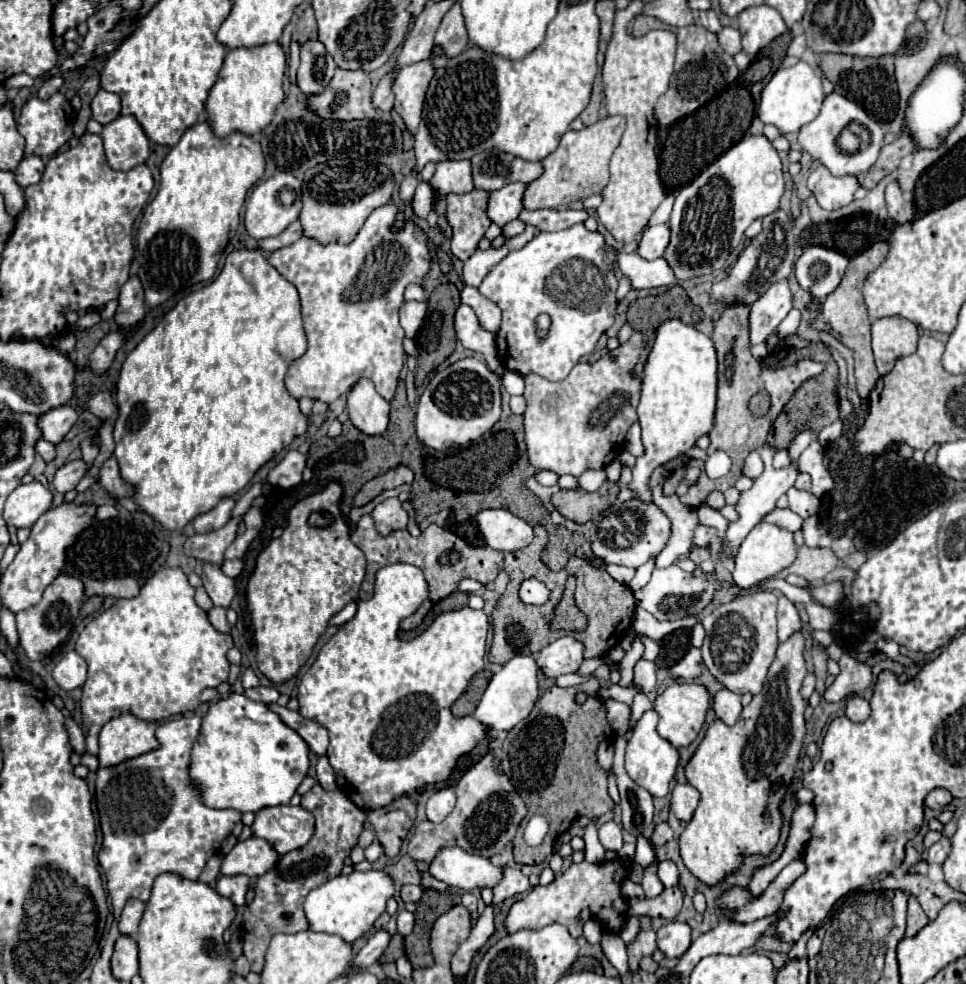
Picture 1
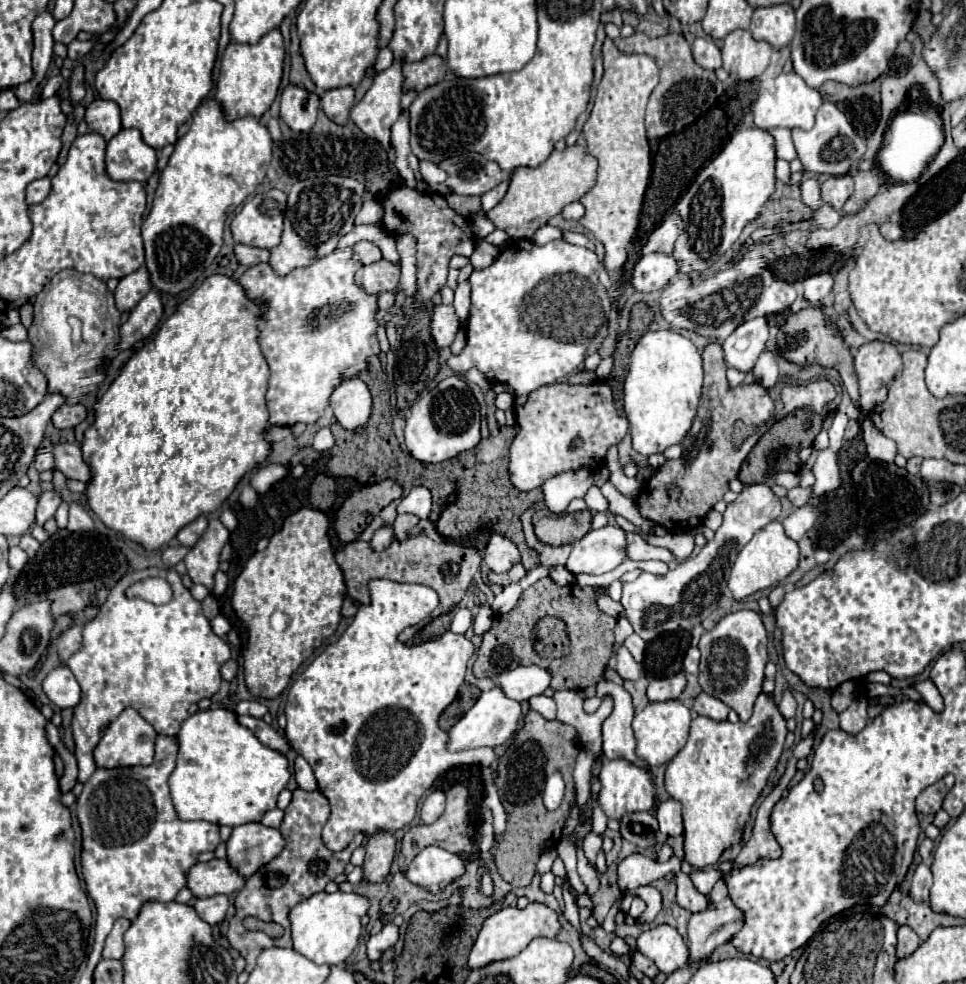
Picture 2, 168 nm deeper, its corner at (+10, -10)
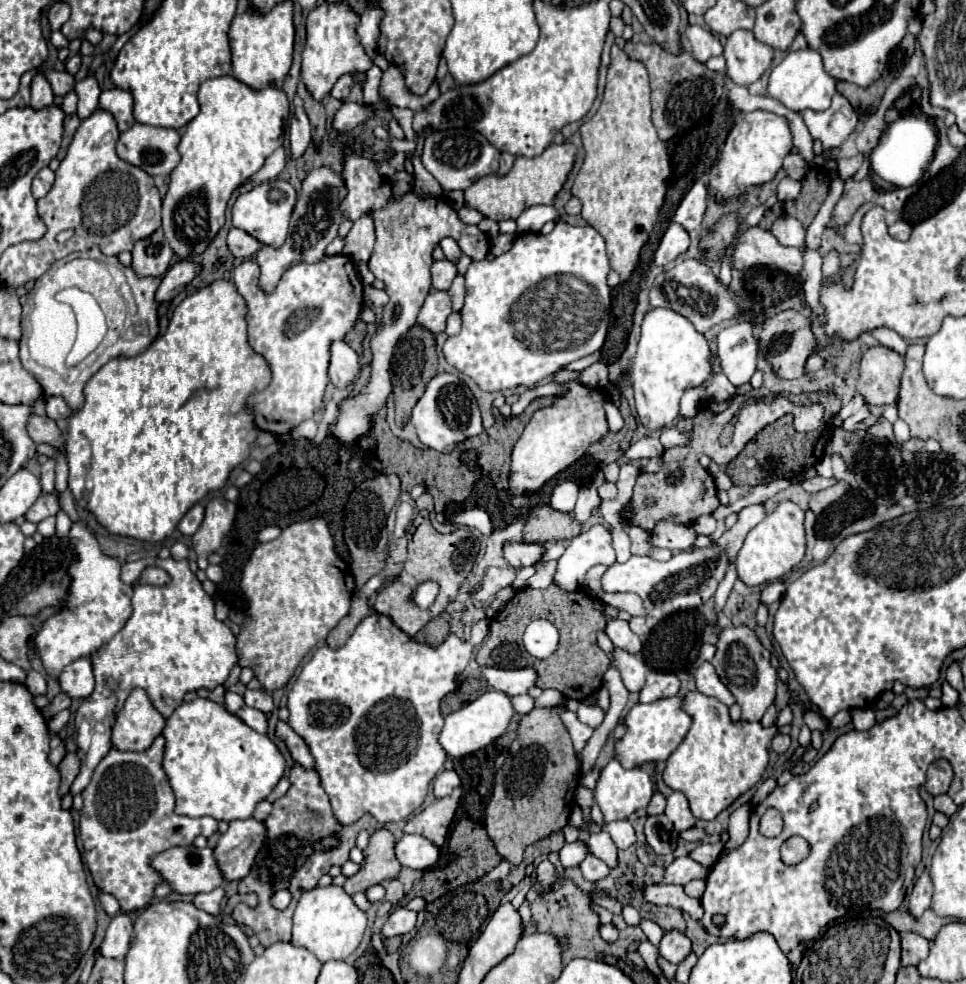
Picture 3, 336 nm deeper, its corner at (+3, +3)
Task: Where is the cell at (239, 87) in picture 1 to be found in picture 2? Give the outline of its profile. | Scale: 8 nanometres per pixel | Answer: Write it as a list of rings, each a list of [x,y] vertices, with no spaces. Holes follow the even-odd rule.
[[[279,29],[269,31],[257,45],[229,43],[221,57],[221,75],[217,81],[215,99],[221,105],[223,117],[235,121],[241,117],[261,117],[277,97],[283,75],[285,47]]]

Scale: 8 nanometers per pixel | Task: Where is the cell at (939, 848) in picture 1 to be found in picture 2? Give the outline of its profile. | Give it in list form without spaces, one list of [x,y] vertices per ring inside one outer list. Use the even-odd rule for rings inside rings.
[[[919,863],[915,873],[913,873],[913,883],[911,883],[911,897],[915,901],[927,901],[929,899],[929,889],[933,885],[933,873],[927,863]]]

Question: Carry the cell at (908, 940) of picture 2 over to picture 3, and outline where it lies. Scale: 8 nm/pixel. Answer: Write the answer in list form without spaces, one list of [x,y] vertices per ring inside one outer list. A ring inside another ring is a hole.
[[[914,932],[902,934],[902,966],[918,966],[930,952],[930,942]]]

